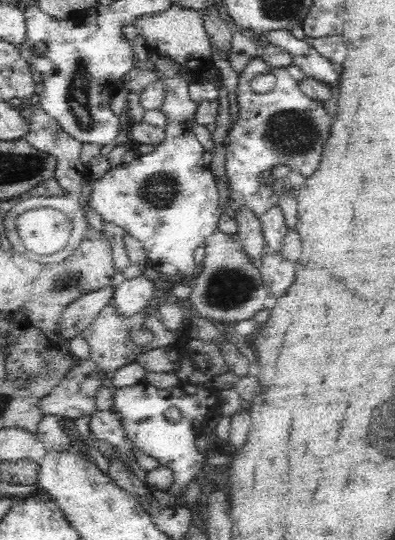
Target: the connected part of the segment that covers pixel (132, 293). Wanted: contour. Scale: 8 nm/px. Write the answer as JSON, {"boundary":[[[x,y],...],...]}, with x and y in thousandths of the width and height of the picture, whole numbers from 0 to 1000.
{"boundary":[[[354,506],[334,517],[319,517],[299,528],[278,559],[299,567],[304,581],[337,581],[357,574],[380,556],[390,554],[395,528],[375,517],[370,506]]]}

